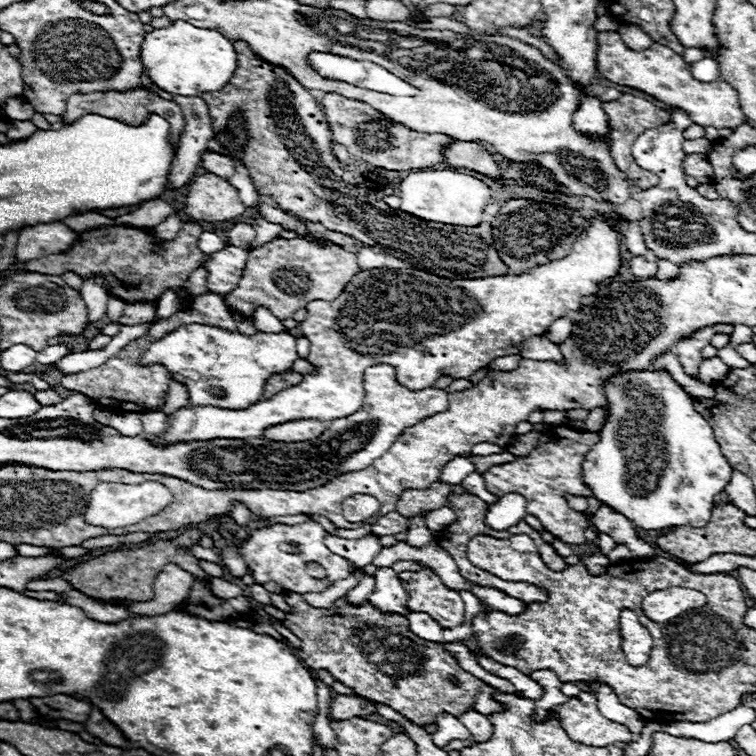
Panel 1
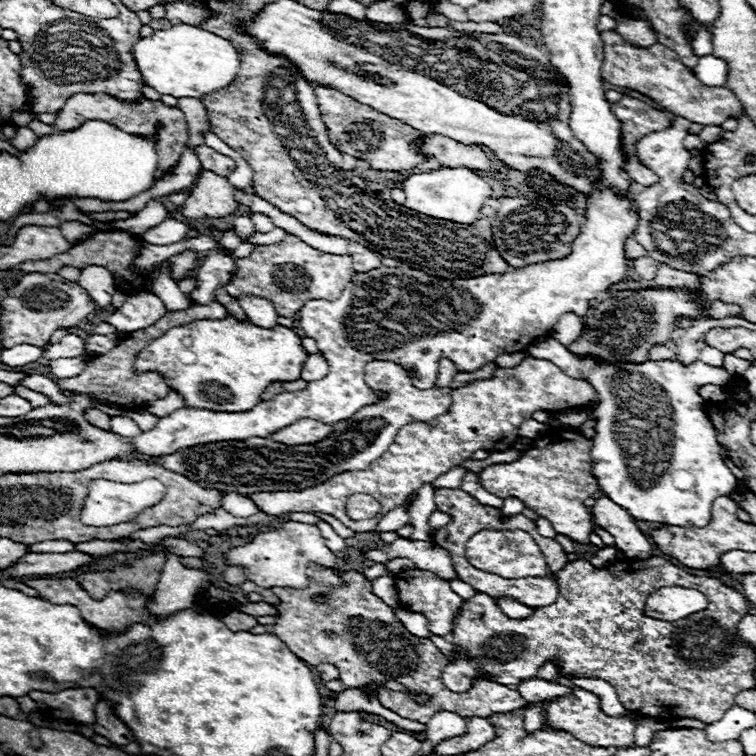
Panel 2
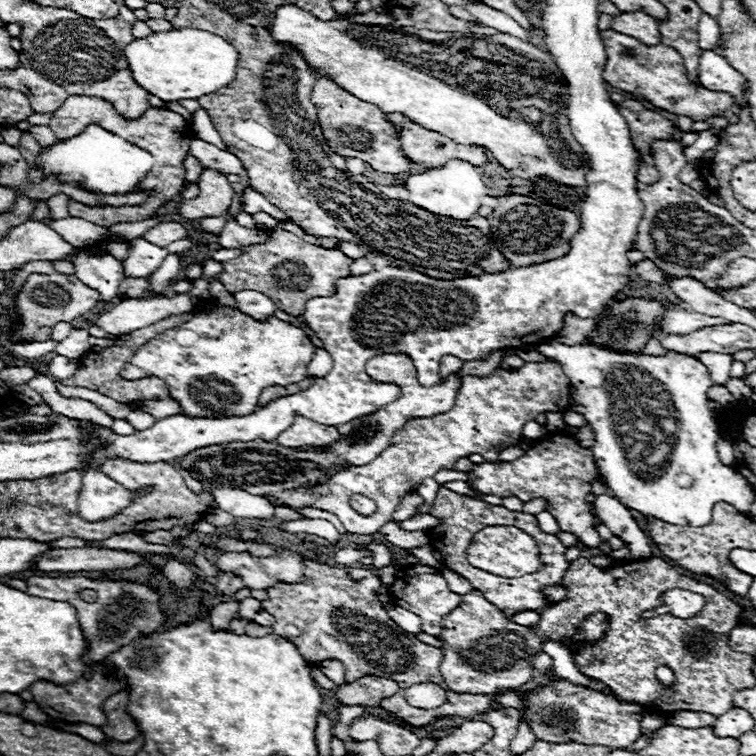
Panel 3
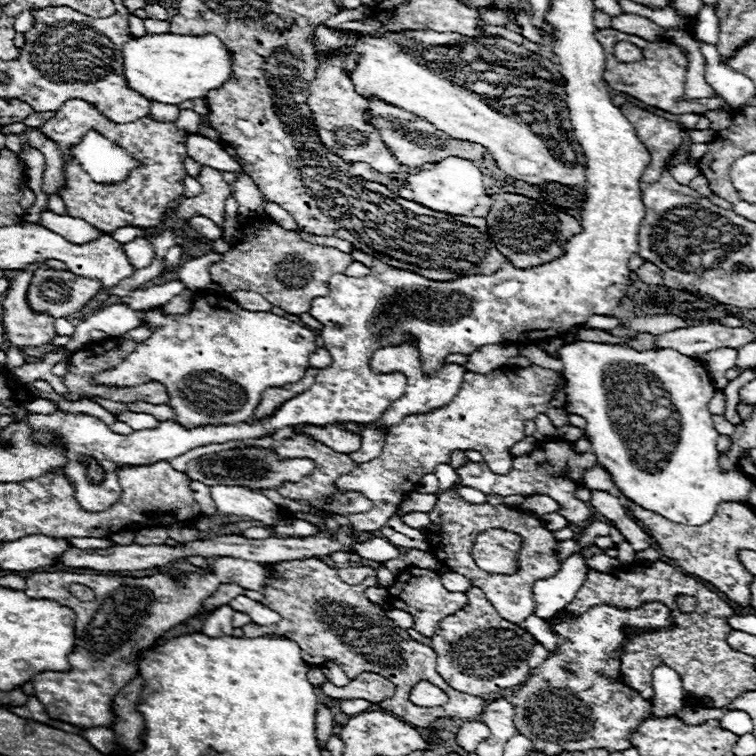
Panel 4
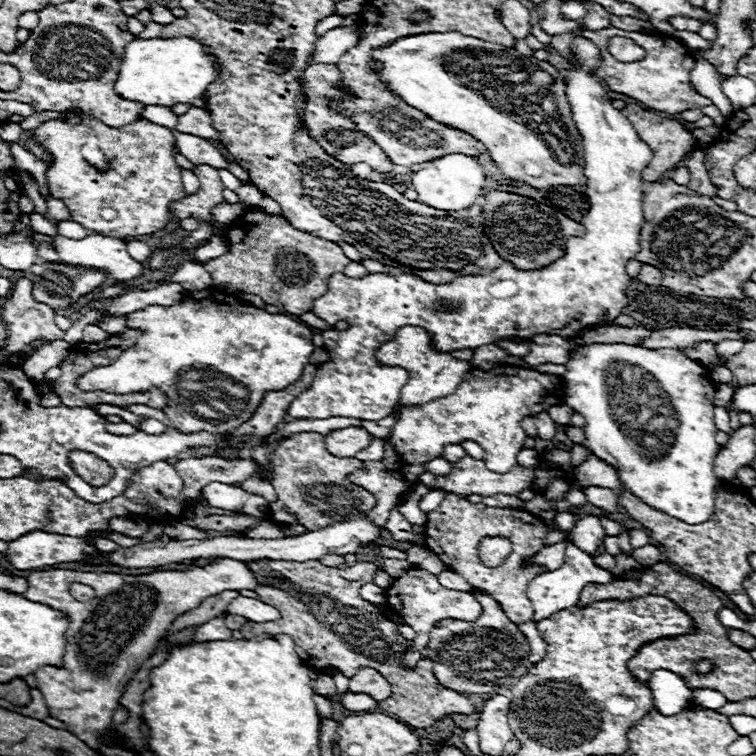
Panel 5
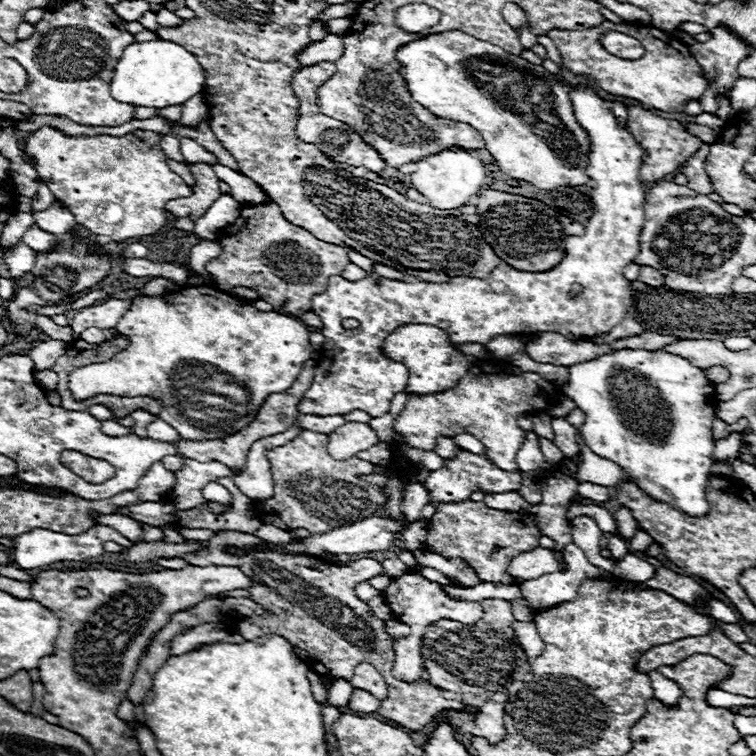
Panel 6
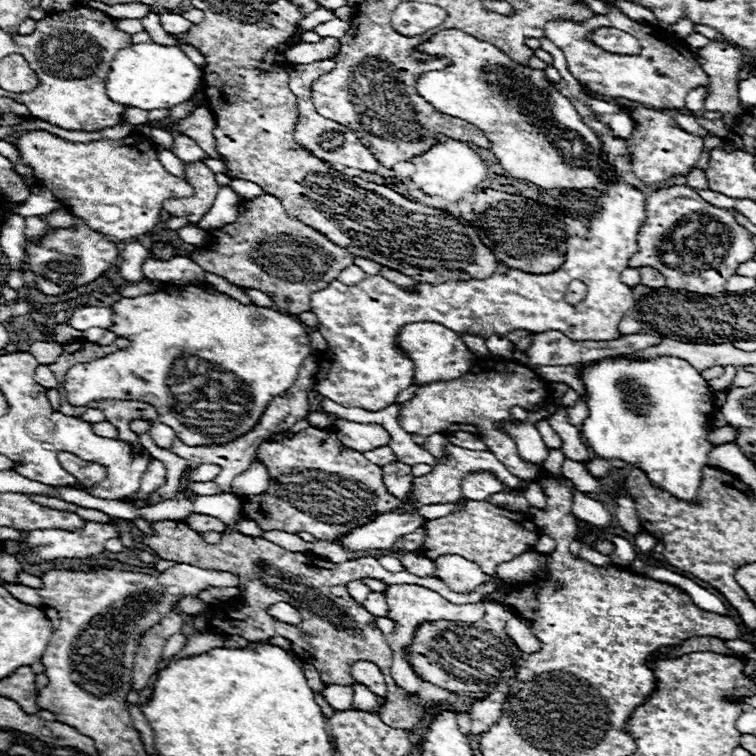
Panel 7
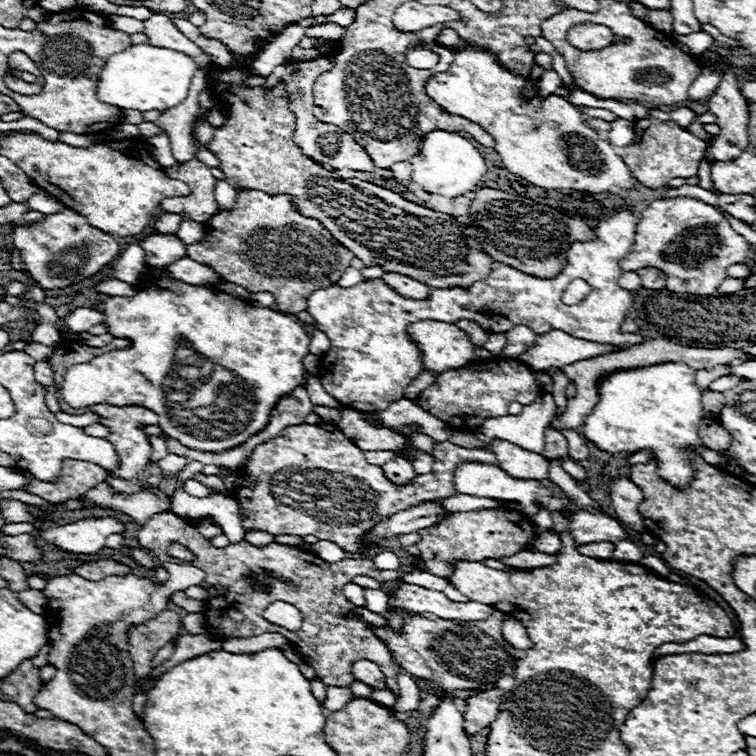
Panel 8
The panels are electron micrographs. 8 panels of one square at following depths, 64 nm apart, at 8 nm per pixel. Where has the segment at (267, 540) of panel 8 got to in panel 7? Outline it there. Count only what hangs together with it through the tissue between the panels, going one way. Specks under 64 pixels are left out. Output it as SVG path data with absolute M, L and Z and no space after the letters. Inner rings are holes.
M240 514L238 530L240 530L244 536L250 536L250 538L260 538L260 536L262 536L262 530L258 528L258 524L256 524L256 522L250 522L250 520L244 518L242 514Z

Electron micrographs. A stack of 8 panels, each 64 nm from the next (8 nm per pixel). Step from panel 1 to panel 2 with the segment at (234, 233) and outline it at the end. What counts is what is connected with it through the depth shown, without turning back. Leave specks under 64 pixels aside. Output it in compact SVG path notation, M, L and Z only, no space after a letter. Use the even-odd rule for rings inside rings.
M236 216L236 220L234 220L234 228L236 228L236 232L238 234L250 234L250 232L254 232L254 224L252 224L252 218L250 216Z

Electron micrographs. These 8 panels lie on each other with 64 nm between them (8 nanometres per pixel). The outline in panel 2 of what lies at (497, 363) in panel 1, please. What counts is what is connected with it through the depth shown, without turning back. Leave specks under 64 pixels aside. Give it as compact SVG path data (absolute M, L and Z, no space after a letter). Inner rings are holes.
M521 352L504 353L498 356L496 366L498 366L498 368L516 368L523 359L524 356Z

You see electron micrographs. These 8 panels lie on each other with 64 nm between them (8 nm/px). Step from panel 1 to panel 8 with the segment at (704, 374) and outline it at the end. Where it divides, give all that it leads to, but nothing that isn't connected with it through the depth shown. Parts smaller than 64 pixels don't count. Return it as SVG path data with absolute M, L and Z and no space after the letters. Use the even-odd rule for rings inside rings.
M658 364L650 368L636 368L636 370L622 370L616 374L610 374L602 384L600 384L600 402L592 410L592 414L584 422L584 436L594 442L600 450L606 452L638 452L642 448L654 448L656 450L656 460L660 462L660 476L666 478L672 484L682 486L686 480L690 482L692 478L692 464L688 458L696 452L682 452L682 446L694 444L702 446L698 438L698 424L702 420L702 410L700 410L700 400L702 400L702 390L698 390L696 380L694 380L694 370L686 364Z

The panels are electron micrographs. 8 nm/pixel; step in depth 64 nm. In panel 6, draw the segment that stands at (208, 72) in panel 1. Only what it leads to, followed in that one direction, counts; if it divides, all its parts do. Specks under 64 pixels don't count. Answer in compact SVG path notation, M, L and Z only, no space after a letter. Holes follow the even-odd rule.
M168 40L134 42L126 46L122 58L114 68L114 76L110 82L110 94L114 96L114 100L146 108L180 106L202 90L204 90L204 68L196 60L196 56Z

